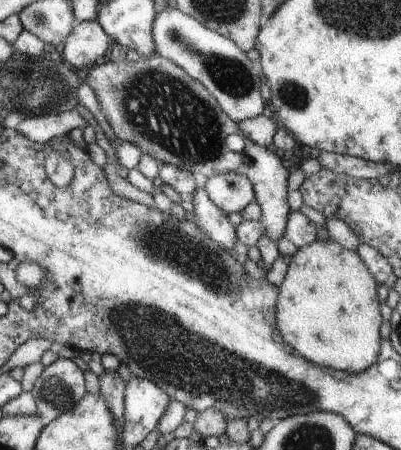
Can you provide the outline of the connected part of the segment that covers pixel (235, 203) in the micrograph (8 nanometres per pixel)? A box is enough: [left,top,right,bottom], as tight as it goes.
[204,172,254,214]

